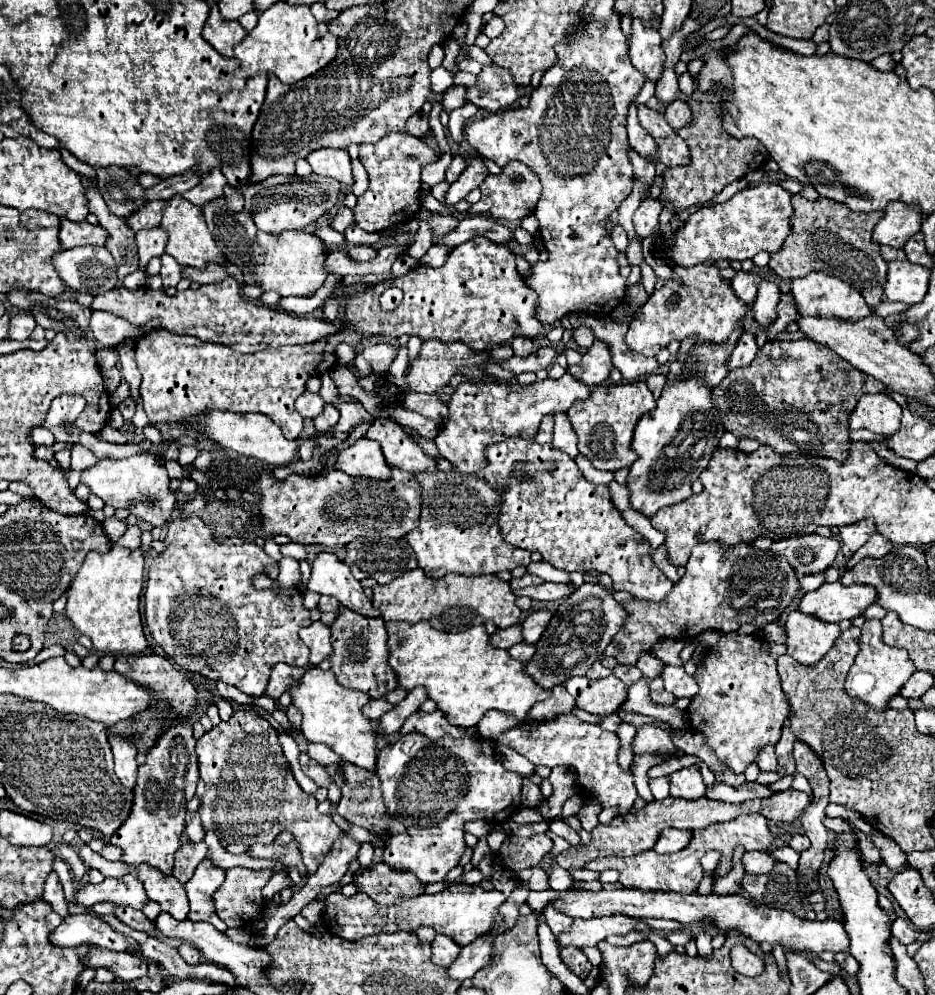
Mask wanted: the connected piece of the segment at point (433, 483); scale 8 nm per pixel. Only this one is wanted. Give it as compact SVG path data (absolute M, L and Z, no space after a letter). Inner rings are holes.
M425 472L419 474L417 480L423 488L421 522L405 538L425 574L431 578L441 578L447 572L459 572L465 576L497 574L501 570L513 570L531 562L531 552L505 544L503 536L499 534L497 516L501 496L497 496L487 482L459 472ZM519 554L525 558L523 562L519 560ZM511 562L517 566L509 566Z

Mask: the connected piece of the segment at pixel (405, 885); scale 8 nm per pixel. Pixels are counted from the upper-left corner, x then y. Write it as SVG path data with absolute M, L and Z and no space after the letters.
M375 864L371 870L355 872L355 886L359 892L365 892L381 906L391 906L399 896L419 896L423 894L423 884L407 874L395 872L387 864Z

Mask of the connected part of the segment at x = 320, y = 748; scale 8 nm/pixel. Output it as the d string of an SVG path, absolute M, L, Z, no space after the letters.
M309 744L307 754L309 754L315 762L319 762L321 766L329 766L329 764L341 762L341 758L339 758L329 746L325 746L325 744Z

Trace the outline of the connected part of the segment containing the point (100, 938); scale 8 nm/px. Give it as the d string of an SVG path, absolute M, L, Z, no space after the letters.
M85 912L69 916L61 922L61 926L55 928L53 934L49 934L51 944L73 948L81 944L97 944L107 950L117 952L133 952L135 940L129 936L123 936L115 932L105 920L101 920L97 914Z

